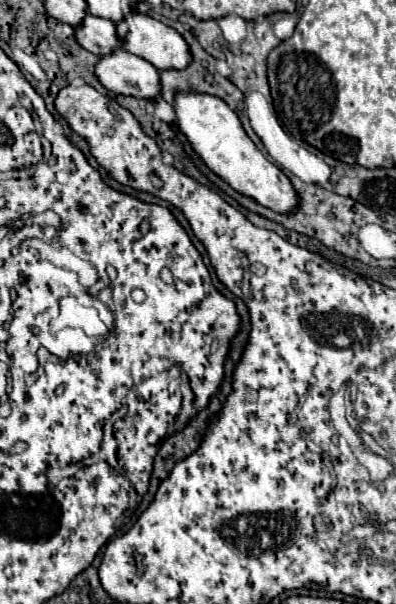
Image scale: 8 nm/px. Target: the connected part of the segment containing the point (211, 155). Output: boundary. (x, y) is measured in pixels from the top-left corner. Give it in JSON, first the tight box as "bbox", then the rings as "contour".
{"bbox":[175,93,297,213],"contour":[[[177,93],[175,113],[177,125],[191,141],[193,149],[203,157],[207,167],[225,179],[235,191],[255,199],[259,205],[269,207],[275,213],[289,213],[289,209],[297,205],[297,191],[289,177],[249,139],[237,113],[231,111],[223,99],[207,93]]]}

